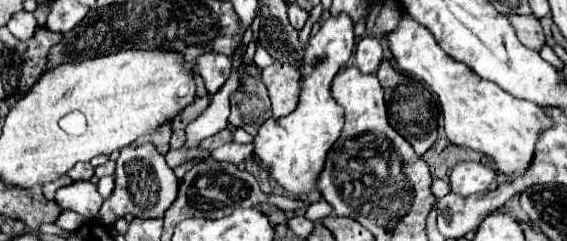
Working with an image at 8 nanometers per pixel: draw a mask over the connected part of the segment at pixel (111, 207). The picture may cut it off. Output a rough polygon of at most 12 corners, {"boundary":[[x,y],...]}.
{"boundary":[[150,142],[124,148],[102,224],[162,218],[178,178]]}

